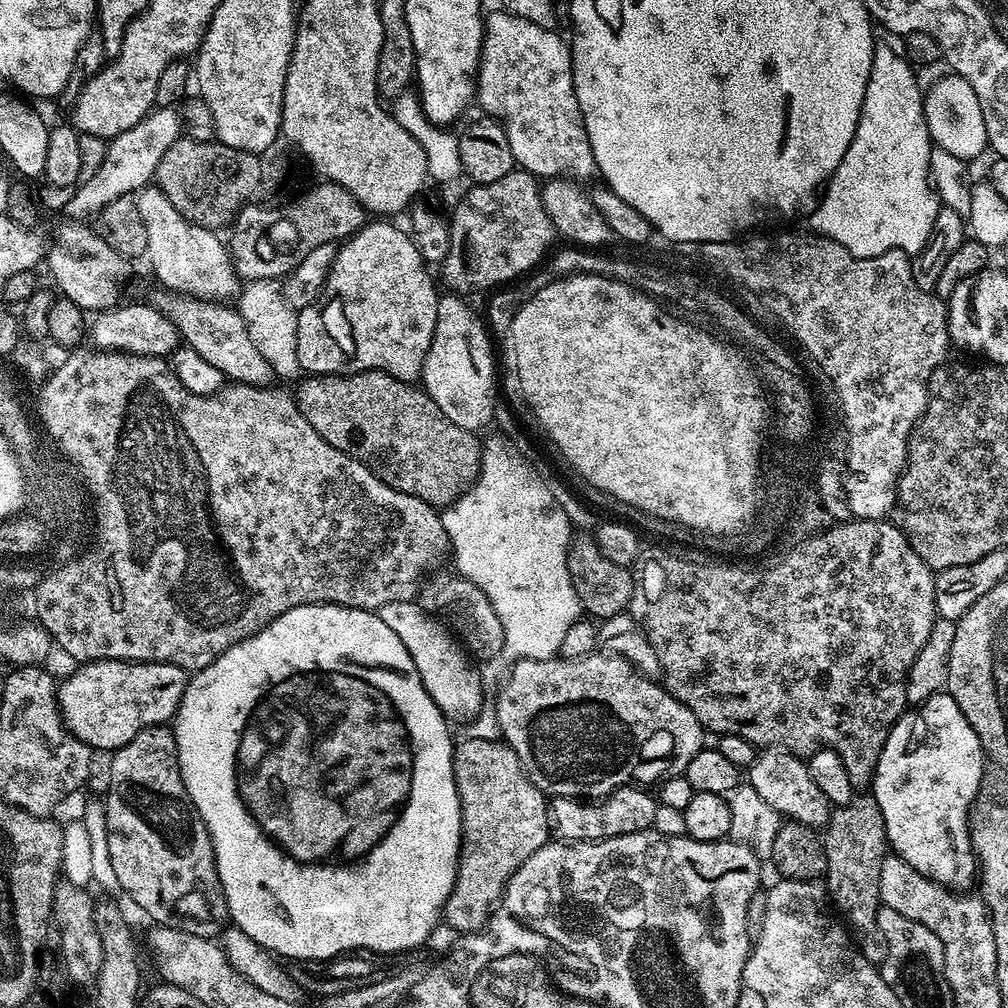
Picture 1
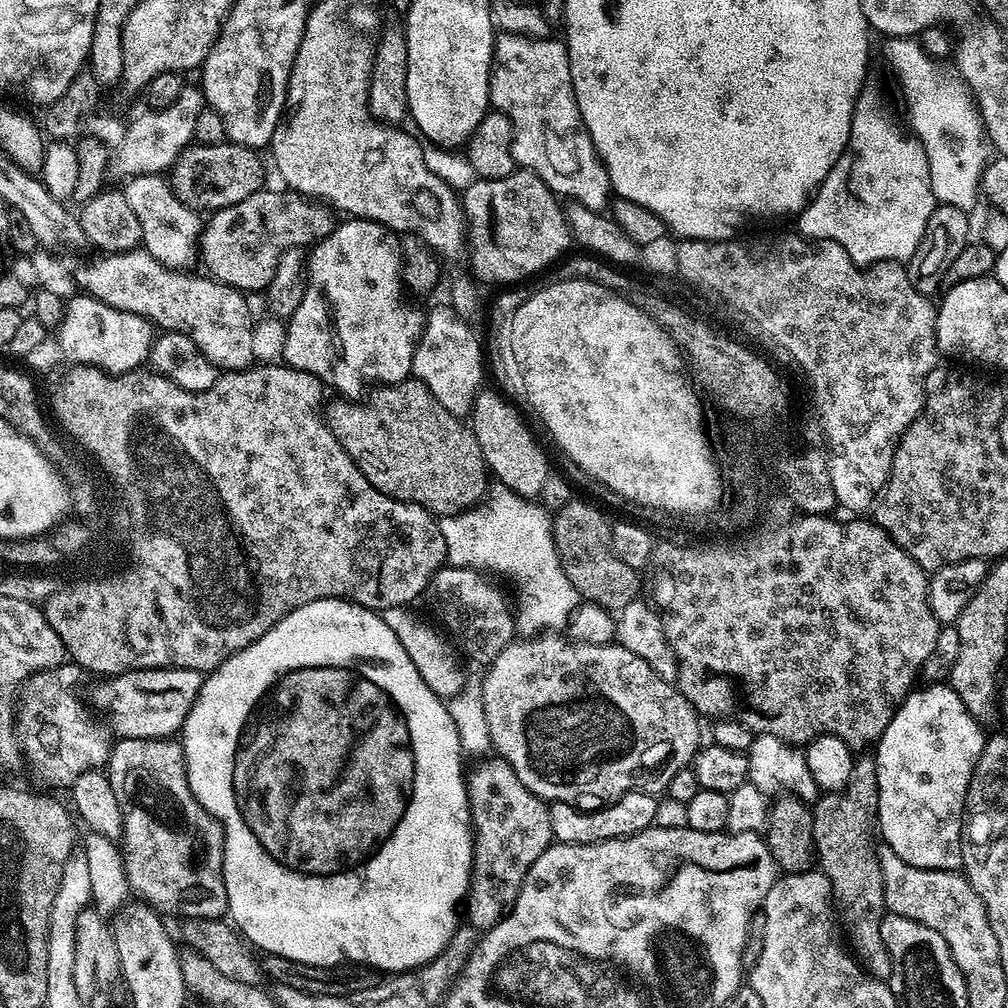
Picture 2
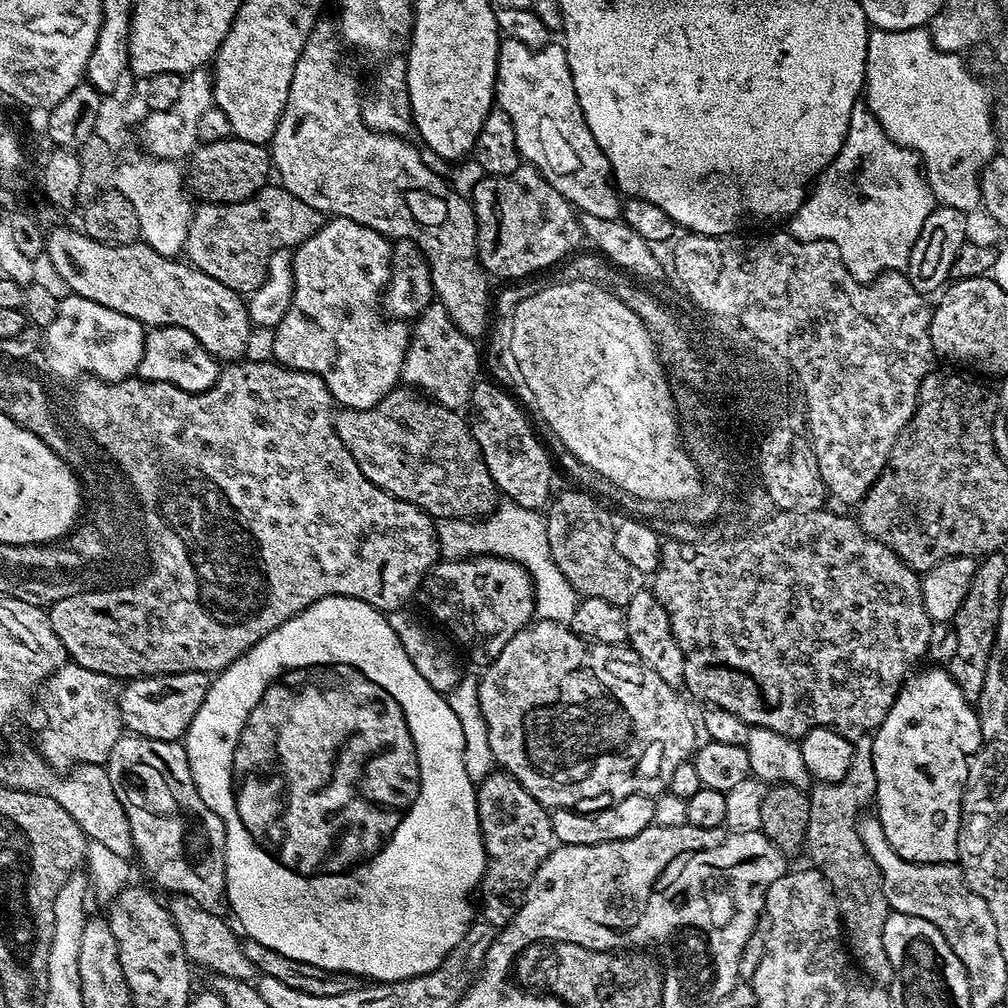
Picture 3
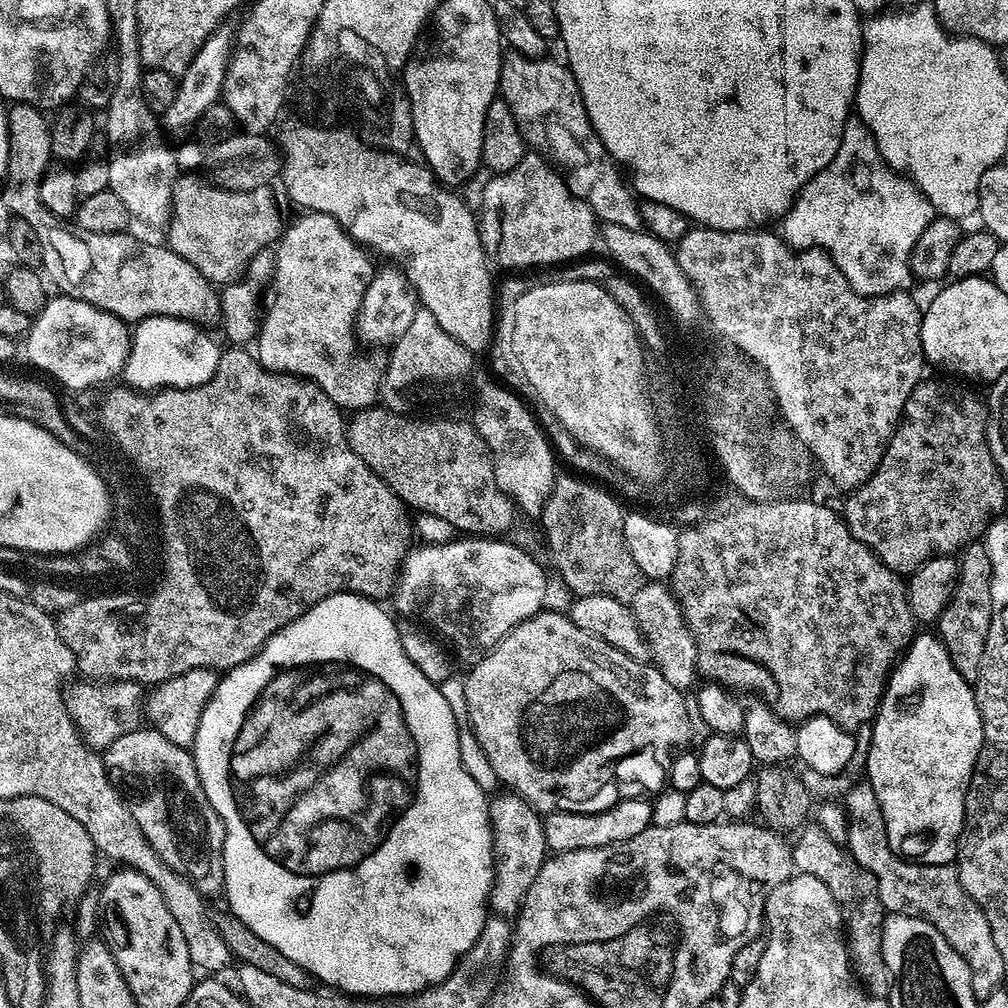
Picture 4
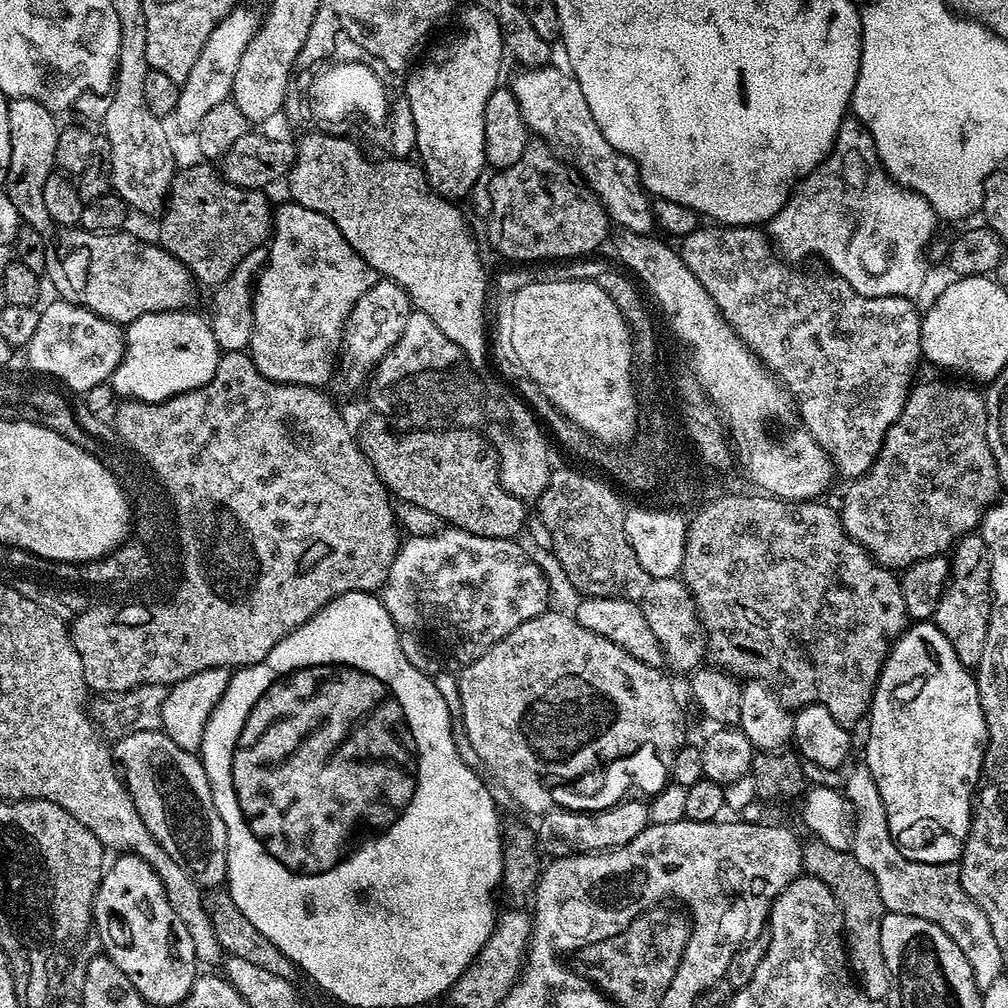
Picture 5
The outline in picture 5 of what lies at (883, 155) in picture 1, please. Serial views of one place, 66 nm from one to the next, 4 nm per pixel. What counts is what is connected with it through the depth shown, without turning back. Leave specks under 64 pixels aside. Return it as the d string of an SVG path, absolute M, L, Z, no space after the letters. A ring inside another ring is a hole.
M846 118L838 130L836 147L832 149L827 162L821 164L817 171L812 172L809 176L805 176L800 181L798 187L782 206L780 213L770 221L770 229L772 228L770 239L778 249L779 255L789 262L800 262L796 260L804 260L807 256L821 256L832 267L829 269L846 282L850 282L850 286L854 286L854 290L858 294L863 296L907 296L909 298L916 298L916 295L924 288L924 254L926 258L926 249L930 244L928 235L931 234L932 227L935 224L938 224L938 217L930 206L930 202L926 202L926 198L922 198L918 193L913 192L912 189L904 188L901 184L897 184L892 179L892 175L882 166L882 162L878 158L878 150L874 146L874 138L871 134L865 130L864 125L859 120Z

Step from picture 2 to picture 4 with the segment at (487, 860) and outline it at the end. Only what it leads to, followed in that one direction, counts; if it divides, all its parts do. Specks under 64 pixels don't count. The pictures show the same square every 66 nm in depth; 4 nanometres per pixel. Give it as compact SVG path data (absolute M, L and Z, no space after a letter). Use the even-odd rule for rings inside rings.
M507 794L493 795L488 800L488 823L492 825L492 888L488 891L488 907L497 916L515 918L520 915L520 907L538 878L550 849L544 833L541 813L533 808L523 796Z

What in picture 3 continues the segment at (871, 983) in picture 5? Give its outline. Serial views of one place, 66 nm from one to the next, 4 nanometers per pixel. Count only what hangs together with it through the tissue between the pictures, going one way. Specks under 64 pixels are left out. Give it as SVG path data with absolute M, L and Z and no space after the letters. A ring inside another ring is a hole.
M853 766L850 770L846 770L846 778L842 778L833 784L820 784L813 787L810 792L810 826L806 830L804 843L806 845L806 856L812 859L809 860L811 867L824 875L833 894L836 895L846 947L855 967L871 983L888 986L891 985L894 978L894 966L890 966L890 954L886 954L886 946L882 946L882 926L886 926L886 918L890 909L882 886L882 874L878 870L878 866L874 866L874 858L870 858L870 854L856 829L857 820L867 809L864 807L867 804L871 805L875 798L876 775L871 766L864 766L864 768Z

